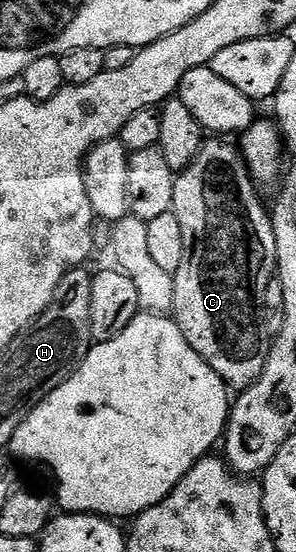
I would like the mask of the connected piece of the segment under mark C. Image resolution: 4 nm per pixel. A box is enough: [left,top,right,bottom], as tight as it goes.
[171,138,277,390]

